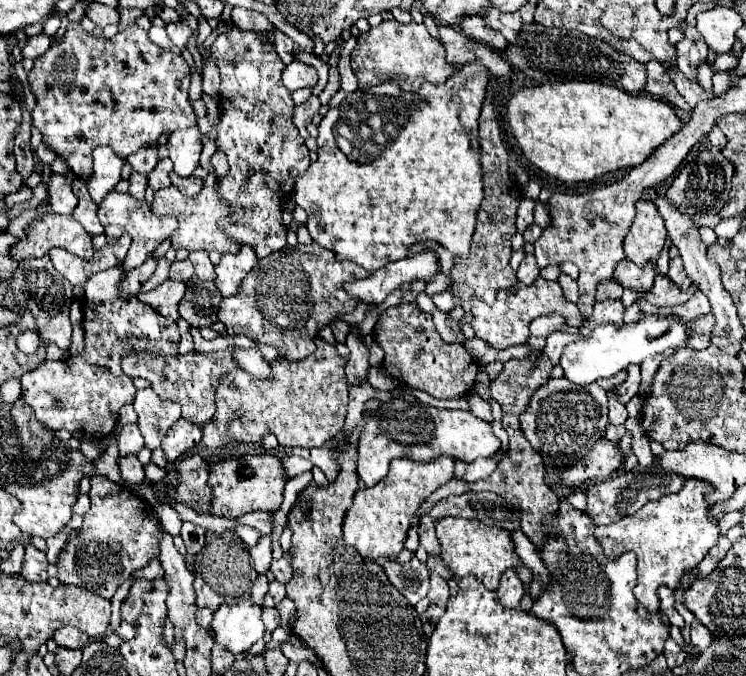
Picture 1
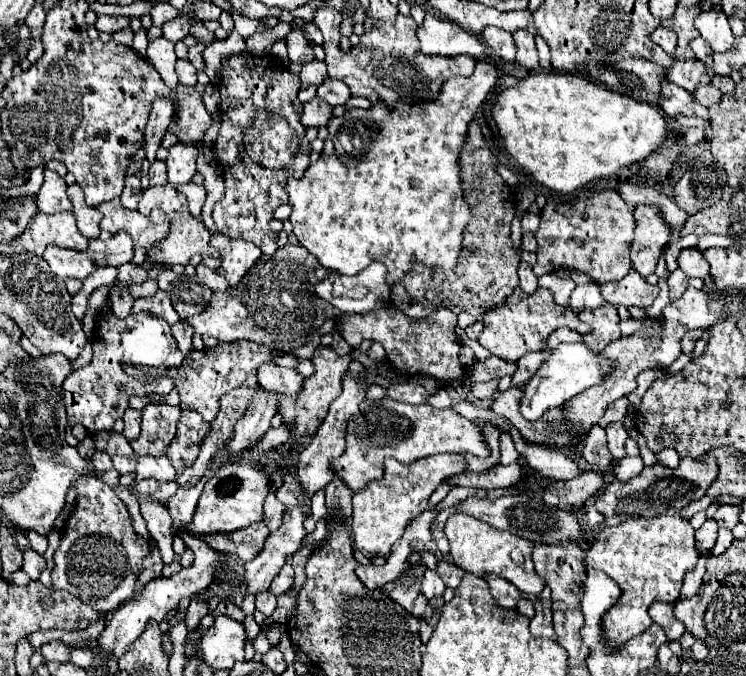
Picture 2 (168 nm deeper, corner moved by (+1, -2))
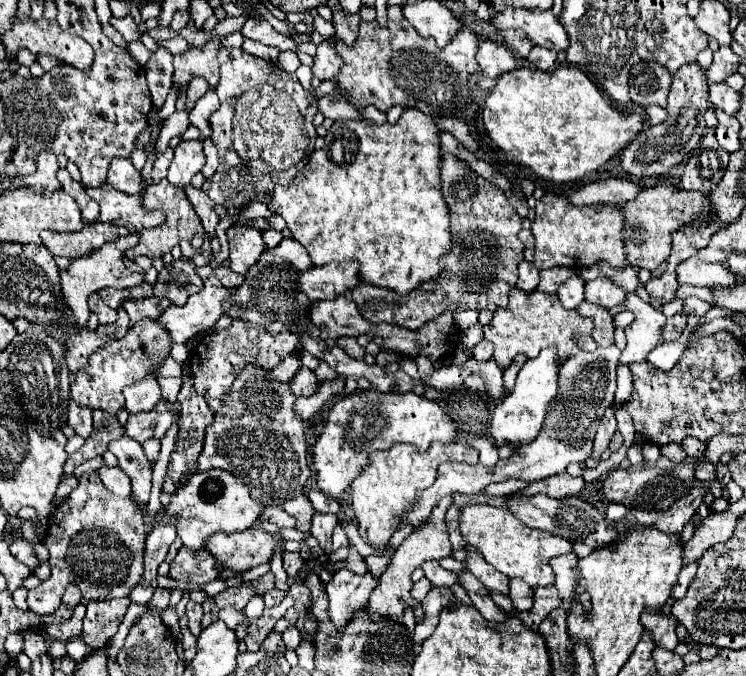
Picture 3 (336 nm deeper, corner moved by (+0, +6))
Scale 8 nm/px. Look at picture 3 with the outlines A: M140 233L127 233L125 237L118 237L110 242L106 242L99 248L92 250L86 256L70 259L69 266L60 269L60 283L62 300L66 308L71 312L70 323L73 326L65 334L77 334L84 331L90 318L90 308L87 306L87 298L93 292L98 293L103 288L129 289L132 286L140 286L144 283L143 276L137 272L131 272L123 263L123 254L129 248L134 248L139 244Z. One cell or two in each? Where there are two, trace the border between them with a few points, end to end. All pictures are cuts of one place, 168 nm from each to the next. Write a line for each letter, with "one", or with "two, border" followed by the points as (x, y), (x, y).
A: one

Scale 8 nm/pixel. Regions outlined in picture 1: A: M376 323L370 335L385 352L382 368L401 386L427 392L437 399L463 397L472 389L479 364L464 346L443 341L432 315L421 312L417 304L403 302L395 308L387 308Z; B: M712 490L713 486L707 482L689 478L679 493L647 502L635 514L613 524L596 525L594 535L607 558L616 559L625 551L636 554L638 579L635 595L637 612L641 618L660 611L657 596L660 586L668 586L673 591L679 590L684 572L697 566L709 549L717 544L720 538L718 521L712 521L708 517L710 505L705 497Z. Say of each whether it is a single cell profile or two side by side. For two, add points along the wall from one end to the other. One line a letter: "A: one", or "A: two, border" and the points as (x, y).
A: one
B: one

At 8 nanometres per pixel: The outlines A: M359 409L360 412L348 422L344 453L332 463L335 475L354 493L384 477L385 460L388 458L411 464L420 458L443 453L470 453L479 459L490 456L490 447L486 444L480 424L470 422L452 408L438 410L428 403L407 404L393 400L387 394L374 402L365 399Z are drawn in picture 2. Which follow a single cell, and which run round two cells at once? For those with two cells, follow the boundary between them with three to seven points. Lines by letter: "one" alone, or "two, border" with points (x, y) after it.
A: one

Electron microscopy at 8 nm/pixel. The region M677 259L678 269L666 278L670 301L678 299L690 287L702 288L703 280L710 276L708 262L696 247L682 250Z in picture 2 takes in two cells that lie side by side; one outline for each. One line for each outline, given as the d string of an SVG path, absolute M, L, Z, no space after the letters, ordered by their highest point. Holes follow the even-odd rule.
M696 247L682 250L677 259L678 269L689 278L698 278L703 281L710 276L708 262L704 258L703 252L698 251Z
M674 270L670 276L666 278L666 284L668 284L668 290L670 301L674 301L679 298L682 294L684 294L685 290L690 287L703 287L702 279L698 278L689 278L686 276L682 270Z

